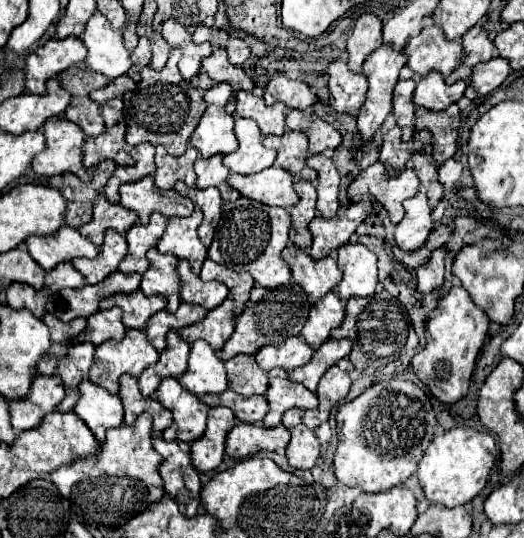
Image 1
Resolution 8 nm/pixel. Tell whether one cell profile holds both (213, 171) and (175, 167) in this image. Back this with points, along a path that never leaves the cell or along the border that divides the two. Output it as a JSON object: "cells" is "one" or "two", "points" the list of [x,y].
{"cells":"two","points":[[195,188],[197,175],[194,171],[194,163],[198,160],[198,157],[200,157]]}

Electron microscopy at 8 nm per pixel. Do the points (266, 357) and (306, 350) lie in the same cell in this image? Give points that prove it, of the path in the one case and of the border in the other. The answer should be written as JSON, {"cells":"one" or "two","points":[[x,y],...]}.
{"cells":"one","points":[[272,361],[287,361]]}

